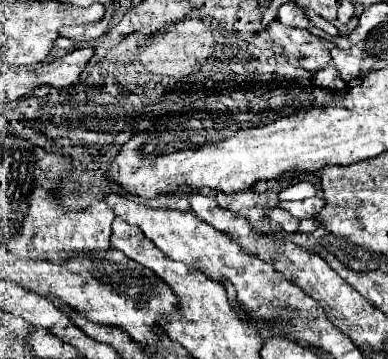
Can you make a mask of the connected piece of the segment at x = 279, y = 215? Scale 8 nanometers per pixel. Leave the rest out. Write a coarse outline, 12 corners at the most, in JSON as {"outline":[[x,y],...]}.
{"outline":[[282,208],[269,210],[269,217],[280,223],[287,233],[296,230],[292,217]]}

